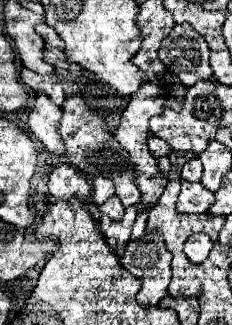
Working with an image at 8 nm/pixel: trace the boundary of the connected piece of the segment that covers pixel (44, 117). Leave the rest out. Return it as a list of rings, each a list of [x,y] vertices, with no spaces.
[[[36,95],[34,109],[28,115],[28,127],[32,135],[44,143],[54,155],[64,155],[64,141],[58,135],[60,107],[56,107],[46,95]]]

